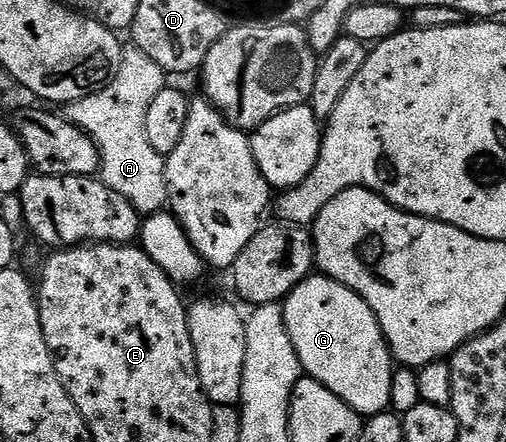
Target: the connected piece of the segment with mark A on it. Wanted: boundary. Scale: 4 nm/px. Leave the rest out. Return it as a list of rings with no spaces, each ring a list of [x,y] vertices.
[[[134,45],[124,47],[119,71],[107,86],[90,97],[67,104],[62,114],[94,140],[100,150],[99,178],[114,193],[122,193],[130,205],[147,217],[168,207],[168,182],[164,179],[165,156],[152,144],[146,125],[150,102],[167,86],[167,74]]]

